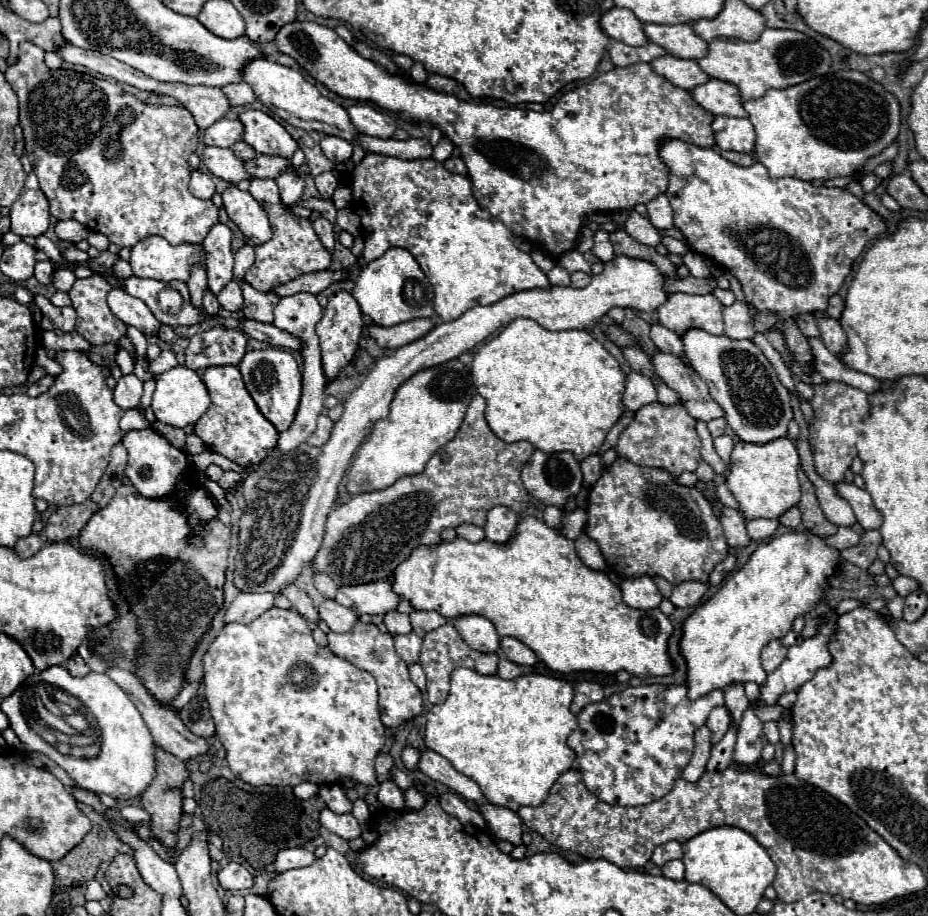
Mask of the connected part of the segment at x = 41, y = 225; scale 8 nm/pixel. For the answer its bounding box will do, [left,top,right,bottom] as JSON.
[10,172,50,236]

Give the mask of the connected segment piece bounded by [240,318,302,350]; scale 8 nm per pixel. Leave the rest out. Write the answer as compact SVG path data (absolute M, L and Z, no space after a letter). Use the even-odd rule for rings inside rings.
M242 318L240 320L240 330L254 338L254 340L260 340L260 342L268 342L272 346L280 346L280 348L288 348L288 350L302 350L302 344L300 344L300 338L298 336L292 336L280 328L276 328L274 324L264 324L264 322L258 322L258 320L248 320L248 318Z

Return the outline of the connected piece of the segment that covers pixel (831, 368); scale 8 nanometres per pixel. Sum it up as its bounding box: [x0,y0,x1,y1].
[792,338,880,392]

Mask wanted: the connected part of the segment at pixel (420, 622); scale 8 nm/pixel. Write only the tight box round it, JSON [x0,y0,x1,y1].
[410,610,448,638]

